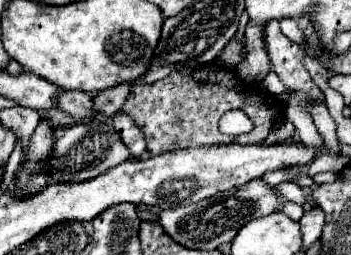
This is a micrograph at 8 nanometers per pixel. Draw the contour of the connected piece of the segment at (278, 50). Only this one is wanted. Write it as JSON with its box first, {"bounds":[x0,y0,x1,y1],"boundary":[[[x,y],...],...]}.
{"bounds":[264,20,324,102],"boundary":[[[270,20],[264,26],[264,44],[268,58],[272,62],[272,70],[290,90],[304,90],[318,102],[324,102],[324,94],[312,82],[308,70],[304,68],[304,52],[298,44],[288,40],[280,28],[278,20]]]}

